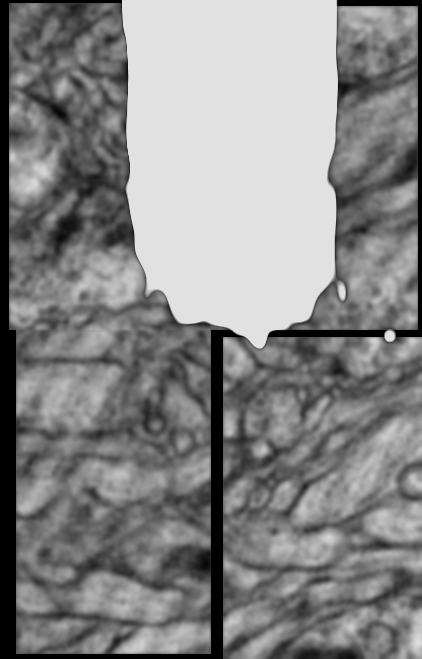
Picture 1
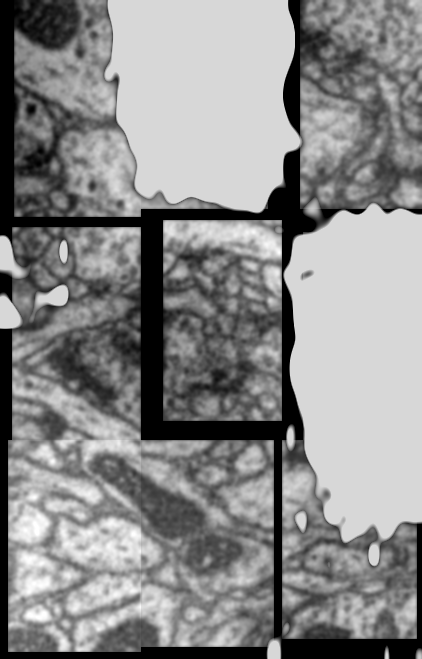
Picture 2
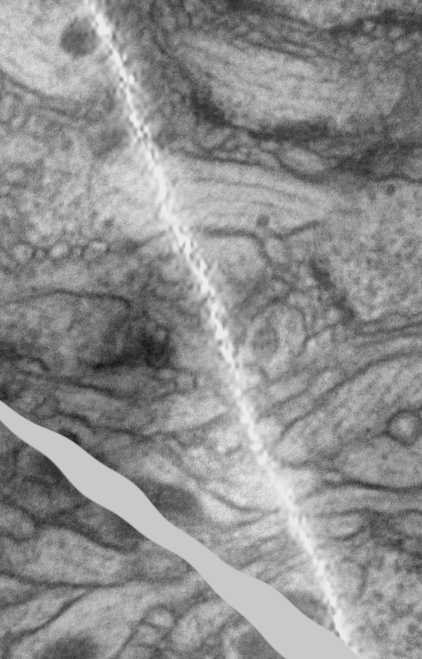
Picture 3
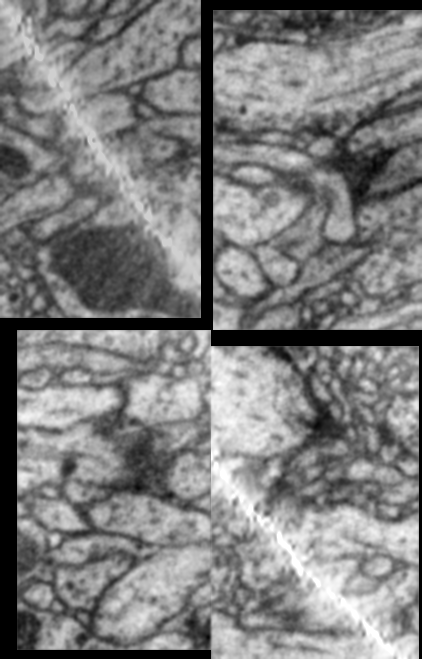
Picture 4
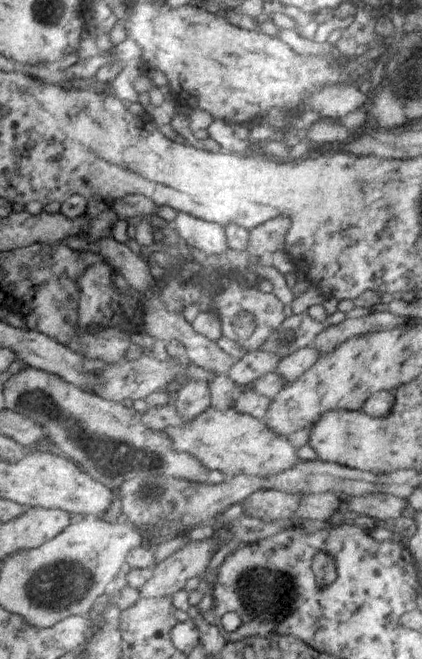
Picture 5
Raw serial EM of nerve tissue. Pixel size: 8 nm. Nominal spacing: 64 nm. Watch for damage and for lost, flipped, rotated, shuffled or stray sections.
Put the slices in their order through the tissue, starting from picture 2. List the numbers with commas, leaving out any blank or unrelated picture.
2, 5, 3, 1, 4

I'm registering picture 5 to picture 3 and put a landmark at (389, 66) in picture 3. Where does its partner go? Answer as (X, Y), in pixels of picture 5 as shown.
(368, 50)

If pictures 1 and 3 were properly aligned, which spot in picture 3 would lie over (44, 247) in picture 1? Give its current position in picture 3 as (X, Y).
(80, 161)

